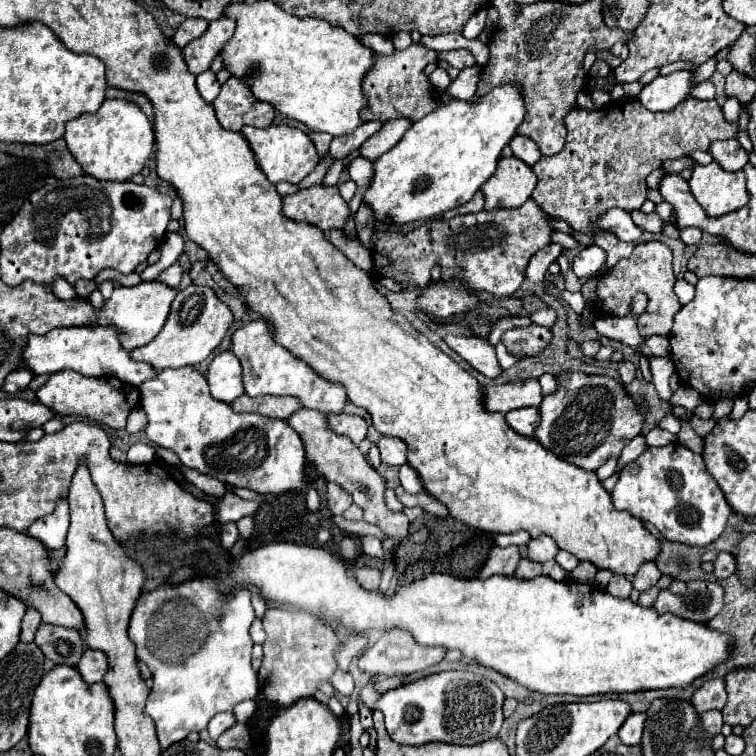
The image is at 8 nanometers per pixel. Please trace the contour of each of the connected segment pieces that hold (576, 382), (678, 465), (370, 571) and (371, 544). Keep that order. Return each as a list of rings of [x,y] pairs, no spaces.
[[[571,370],[557,376],[557,390],[543,396],[539,412],[541,424],[535,430],[535,438],[577,468],[597,470],[609,456],[619,456],[631,438],[641,434],[647,418],[647,402],[641,394],[629,394],[615,378]]]
[[[679,442],[650,446],[643,456],[627,464],[611,498],[619,510],[627,510],[639,520],[653,524],[665,540],[689,546],[709,546],[715,542],[731,516],[731,508],[717,482],[707,474],[701,454],[691,452]]]
[[[361,566],[361,568],[357,568],[355,576],[357,576],[357,580],[363,588],[367,588],[367,590],[377,590],[379,588],[379,578],[381,578],[379,570],[375,570],[371,566]]]
[[[363,536],[361,538],[361,546],[363,546],[363,552],[369,554],[369,556],[377,556],[377,558],[387,558],[383,554],[383,548],[381,548],[381,540],[375,538],[375,536]]]

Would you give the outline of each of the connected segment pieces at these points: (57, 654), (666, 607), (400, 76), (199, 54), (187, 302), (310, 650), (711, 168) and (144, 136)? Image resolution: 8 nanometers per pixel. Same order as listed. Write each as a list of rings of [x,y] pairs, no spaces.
[[[51,624],[39,626],[35,644],[41,648],[45,658],[65,666],[77,666],[85,650],[85,642],[77,630]]]
[[[673,580],[655,600],[659,614],[675,614],[693,622],[709,622],[723,608],[723,588],[717,582],[681,582]]]
[[[411,44],[407,50],[395,52],[393,56],[379,56],[375,60],[373,70],[363,80],[365,96],[369,98],[369,106],[363,110],[363,120],[393,120],[393,118],[411,118],[413,122],[423,118],[425,114],[437,108],[437,102],[429,98],[425,86],[425,66],[429,62],[439,62],[439,54],[421,44]]]
[[[221,16],[221,18],[213,20],[203,36],[189,42],[181,50],[183,58],[189,66],[189,72],[191,74],[201,74],[201,72],[209,70],[213,58],[219,54],[223,44],[233,36],[233,32],[235,32],[235,22],[229,20],[227,16]]]
[[[187,286],[185,290],[179,290],[173,304],[171,314],[157,334],[155,340],[151,340],[147,346],[133,350],[133,360],[147,362],[155,370],[165,368],[183,368],[183,366],[195,366],[203,362],[223,340],[227,330],[233,324],[233,314],[227,304],[219,300],[213,288],[207,286]]]
[[[269,608],[263,618],[267,640],[263,642],[263,664],[259,670],[259,692],[277,710],[289,708],[301,698],[311,698],[321,682],[329,682],[337,668],[335,654],[341,640],[333,628],[303,612],[289,612],[283,608]]]
[[[717,162],[697,166],[689,186],[709,216],[723,216],[749,202],[745,172],[725,172]]]
[[[105,100],[95,114],[81,114],[65,124],[65,142],[81,168],[97,180],[125,182],[139,174],[153,152],[155,130],[147,114],[131,100]]]

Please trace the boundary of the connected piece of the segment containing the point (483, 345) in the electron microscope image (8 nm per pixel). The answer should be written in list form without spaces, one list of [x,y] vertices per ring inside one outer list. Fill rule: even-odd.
[[[447,334],[445,342],[451,350],[455,350],[471,368],[481,372],[487,378],[497,378],[503,370],[497,362],[495,348],[489,344],[487,338],[479,336],[453,336]]]

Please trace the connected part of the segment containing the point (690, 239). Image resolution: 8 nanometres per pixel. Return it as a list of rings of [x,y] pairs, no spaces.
[[[685,228],[679,232],[679,236],[681,236],[683,244],[699,244],[703,232],[699,228]]]

